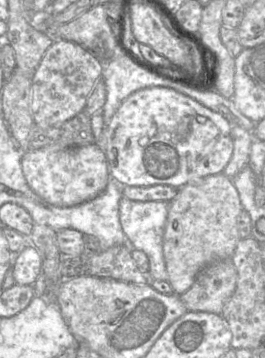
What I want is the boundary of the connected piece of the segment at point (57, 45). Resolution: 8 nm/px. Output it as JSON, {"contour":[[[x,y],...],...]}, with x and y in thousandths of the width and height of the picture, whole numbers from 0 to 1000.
{"contour":[[[204,109],[117,223],[113,310],[128,346],[200,355],[302,316],[381,204],[385,176],[340,142],[268,115]]]}

